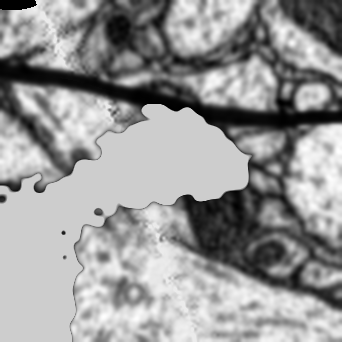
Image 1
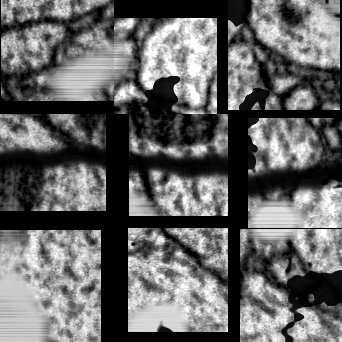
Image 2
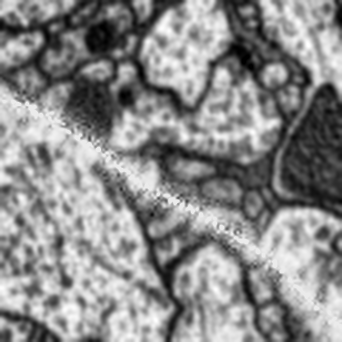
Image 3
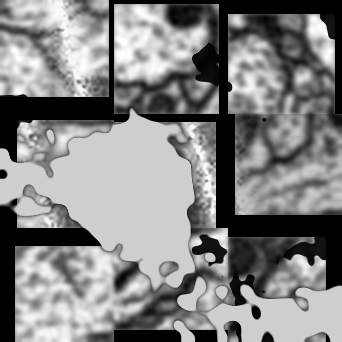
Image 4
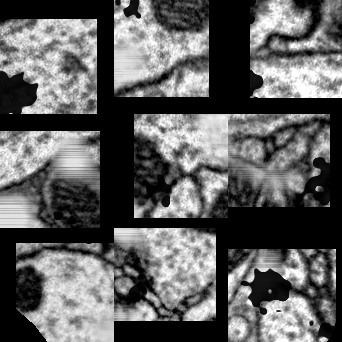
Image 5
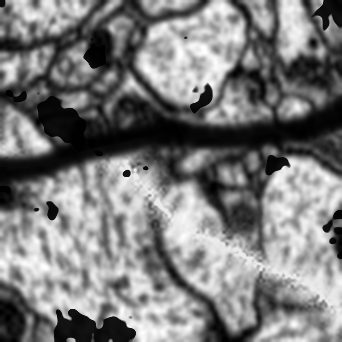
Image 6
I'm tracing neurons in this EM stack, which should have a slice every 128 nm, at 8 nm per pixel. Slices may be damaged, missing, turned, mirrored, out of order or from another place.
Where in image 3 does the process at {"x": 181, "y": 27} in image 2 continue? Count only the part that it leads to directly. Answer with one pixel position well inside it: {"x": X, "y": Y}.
{"x": 180, "y": 47}

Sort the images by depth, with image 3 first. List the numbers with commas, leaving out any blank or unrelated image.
3, 6, 2, 4, 1, 5

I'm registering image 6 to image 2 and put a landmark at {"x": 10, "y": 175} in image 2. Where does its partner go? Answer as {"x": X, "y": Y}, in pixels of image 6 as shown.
{"x": 16, "y": 186}

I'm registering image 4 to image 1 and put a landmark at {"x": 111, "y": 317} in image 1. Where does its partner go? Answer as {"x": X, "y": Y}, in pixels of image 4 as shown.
{"x": 87, "y": 291}

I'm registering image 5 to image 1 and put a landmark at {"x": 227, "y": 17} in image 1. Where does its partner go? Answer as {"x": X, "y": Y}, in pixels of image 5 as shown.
{"x": 272, "y": 327}

